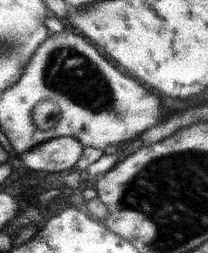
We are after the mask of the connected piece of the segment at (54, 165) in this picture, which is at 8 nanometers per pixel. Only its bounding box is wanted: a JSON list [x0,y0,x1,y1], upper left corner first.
[19,136,84,173]

